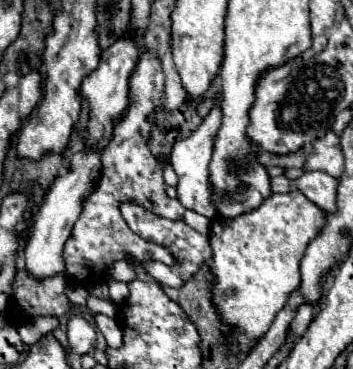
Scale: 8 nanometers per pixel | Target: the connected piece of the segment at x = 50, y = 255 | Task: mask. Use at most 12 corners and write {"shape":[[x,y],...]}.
{"shape":[[102,153],[72,155],[56,177],[24,251],[44,279],[64,271],[64,241],[96,189]]}

